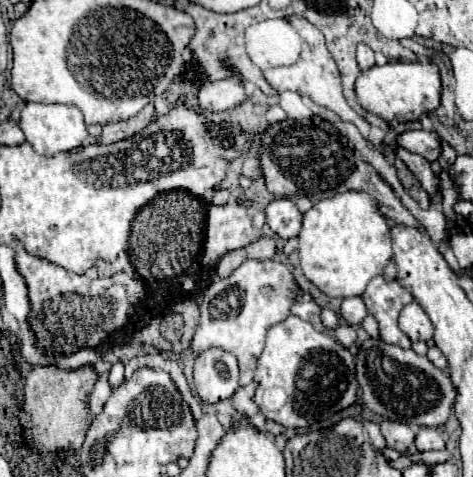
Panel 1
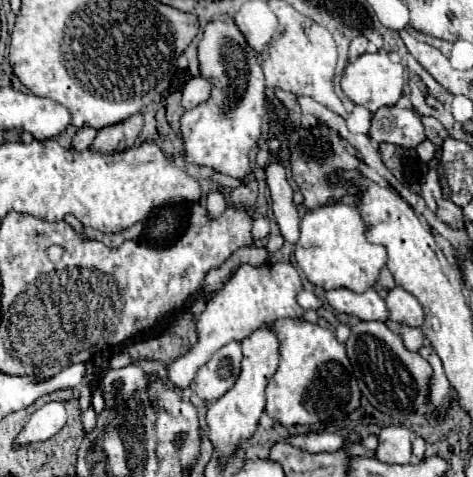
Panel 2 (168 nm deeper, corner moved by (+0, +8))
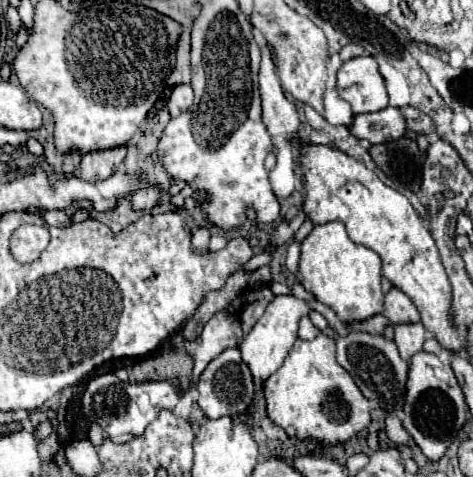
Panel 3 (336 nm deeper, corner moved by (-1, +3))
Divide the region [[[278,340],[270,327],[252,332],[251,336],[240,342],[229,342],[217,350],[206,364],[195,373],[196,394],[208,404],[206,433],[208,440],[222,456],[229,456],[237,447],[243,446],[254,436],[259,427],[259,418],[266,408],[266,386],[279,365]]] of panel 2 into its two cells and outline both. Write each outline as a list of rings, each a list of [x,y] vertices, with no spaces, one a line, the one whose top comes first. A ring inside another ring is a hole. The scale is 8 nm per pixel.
[[[269,326],[252,332],[240,343],[240,347],[243,353],[240,374],[226,394],[208,404],[206,415],[208,440],[222,456],[229,456],[257,432],[259,418],[266,408],[266,386],[279,365],[278,340]]]
[[[229,342],[217,350],[195,373],[196,394],[206,404],[216,402],[234,386],[242,361],[240,342]]]

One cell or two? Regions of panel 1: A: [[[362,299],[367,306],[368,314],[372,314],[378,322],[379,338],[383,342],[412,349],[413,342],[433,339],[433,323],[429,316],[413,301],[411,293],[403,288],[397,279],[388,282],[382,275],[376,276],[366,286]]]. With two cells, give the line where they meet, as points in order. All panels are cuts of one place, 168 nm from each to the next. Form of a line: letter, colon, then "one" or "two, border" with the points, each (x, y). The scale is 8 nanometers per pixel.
A: two, border (412, 301), (398, 313), (397, 317), (398, 327), (411, 343)

